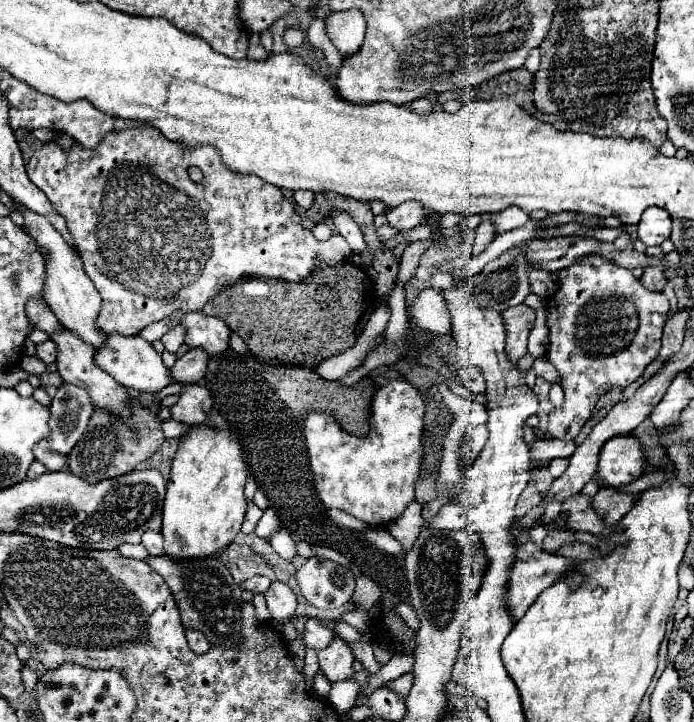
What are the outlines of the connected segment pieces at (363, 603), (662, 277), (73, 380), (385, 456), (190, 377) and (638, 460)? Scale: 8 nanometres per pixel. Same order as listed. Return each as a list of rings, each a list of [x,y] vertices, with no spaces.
[[[366,575],[356,578],[356,587],[351,601],[356,608],[368,611],[371,606],[380,600],[382,595],[380,587]]]
[[[650,267],[648,271],[644,271],[644,275],[642,275],[640,281],[650,291],[662,291],[666,287],[668,277],[664,273],[664,267]]]
[[[62,329],[58,333],[54,333],[50,337],[56,347],[58,347],[58,359],[56,359],[56,365],[58,365],[58,373],[60,377],[64,379],[64,383],[70,383],[70,385],[78,385],[82,389],[86,389],[92,397],[92,403],[96,407],[102,407],[106,411],[114,411],[118,413],[124,421],[130,417],[130,407],[128,407],[128,393],[126,389],[114,381],[108,373],[104,373],[96,363],[94,363],[94,353],[96,349],[92,345],[88,345],[86,341],[80,341],[80,337],[76,337],[76,333],[72,333],[70,329]]]
[[[392,381],[392,383],[388,383],[386,387],[382,387],[376,393],[376,397],[372,401],[372,417],[370,417],[370,435],[368,437],[358,439],[358,437],[346,433],[336,421],[332,421],[332,417],[328,413],[308,413],[308,421],[306,421],[306,431],[304,433],[306,433],[310,467],[312,467],[314,481],[316,481],[316,491],[318,491],[320,501],[328,509],[340,509],[340,511],[344,511],[344,513],[348,513],[348,515],[352,515],[352,517],[368,523],[370,527],[382,527],[386,523],[396,521],[404,513],[404,509],[414,501],[414,483],[416,483],[416,479],[420,475],[420,455],[422,455],[422,443],[420,443],[420,439],[422,439],[422,433],[424,433],[424,401],[422,401],[422,397],[418,395],[418,391],[410,383],[406,383],[406,381]]]
[[[190,349],[186,355],[176,359],[172,373],[176,383],[192,385],[206,375],[206,369],[208,369],[208,355],[204,353],[204,349]]]
[[[612,437],[600,451],[598,475],[610,487],[622,487],[638,479],[648,467],[646,451],[632,437]]]

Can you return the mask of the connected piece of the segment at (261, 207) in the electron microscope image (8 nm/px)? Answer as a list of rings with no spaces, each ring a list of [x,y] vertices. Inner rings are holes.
[[[142,123],[138,127],[132,127],[132,129],[108,133],[108,137],[104,137],[104,141],[100,141],[100,145],[96,149],[84,149],[82,145],[76,145],[76,143],[70,149],[60,149],[54,141],[44,143],[26,161],[26,173],[32,179],[32,183],[46,193],[52,207],[66,219],[66,227],[68,227],[70,235],[74,237],[74,245],[76,245],[76,249],[78,249],[78,253],[84,261],[84,271],[102,295],[102,309],[100,309],[98,325],[100,325],[100,329],[104,329],[104,333],[138,335],[144,327],[148,327],[154,321],[160,321],[160,319],[168,317],[172,311],[178,311],[178,309],[182,309],[186,313],[188,311],[200,311],[204,307],[204,303],[210,301],[220,289],[236,283],[242,277],[276,277],[276,279],[284,279],[284,281],[302,281],[312,273],[312,269],[320,261],[324,261],[328,265],[338,265],[340,261],[348,259],[350,253],[352,253],[348,243],[340,235],[332,235],[330,241],[326,241],[326,243],[316,241],[312,231],[304,229],[302,219],[296,213],[292,201],[290,201],[290,209],[286,207],[286,197],[282,195],[282,191],[276,185],[268,185],[266,181],[262,181],[260,177],[254,177],[254,175],[242,175],[242,173],[230,171],[224,165],[224,161],[220,159],[218,149],[214,149],[214,147],[198,145],[194,149],[188,149],[182,143],[166,139],[156,127],[146,125],[146,123]],[[192,165],[200,165],[200,171],[204,175],[202,183],[192,183],[188,179],[188,169]]]

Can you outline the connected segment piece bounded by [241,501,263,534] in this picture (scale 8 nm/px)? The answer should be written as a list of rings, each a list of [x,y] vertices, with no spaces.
[[[247,501],[247,510],[241,531],[245,534],[251,533],[263,515],[263,510],[257,507],[252,501]]]

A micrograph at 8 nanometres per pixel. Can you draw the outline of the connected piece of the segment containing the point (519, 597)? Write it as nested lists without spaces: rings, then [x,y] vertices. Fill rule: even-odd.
[[[528,541],[526,545],[518,545],[516,563],[510,571],[510,583],[508,583],[508,607],[514,619],[520,619],[526,613],[526,609],[536,601],[536,597],[544,589],[548,589],[548,585],[554,585],[560,577],[564,577],[564,573],[568,573],[568,567],[572,567],[572,559],[540,551],[532,541]]]

